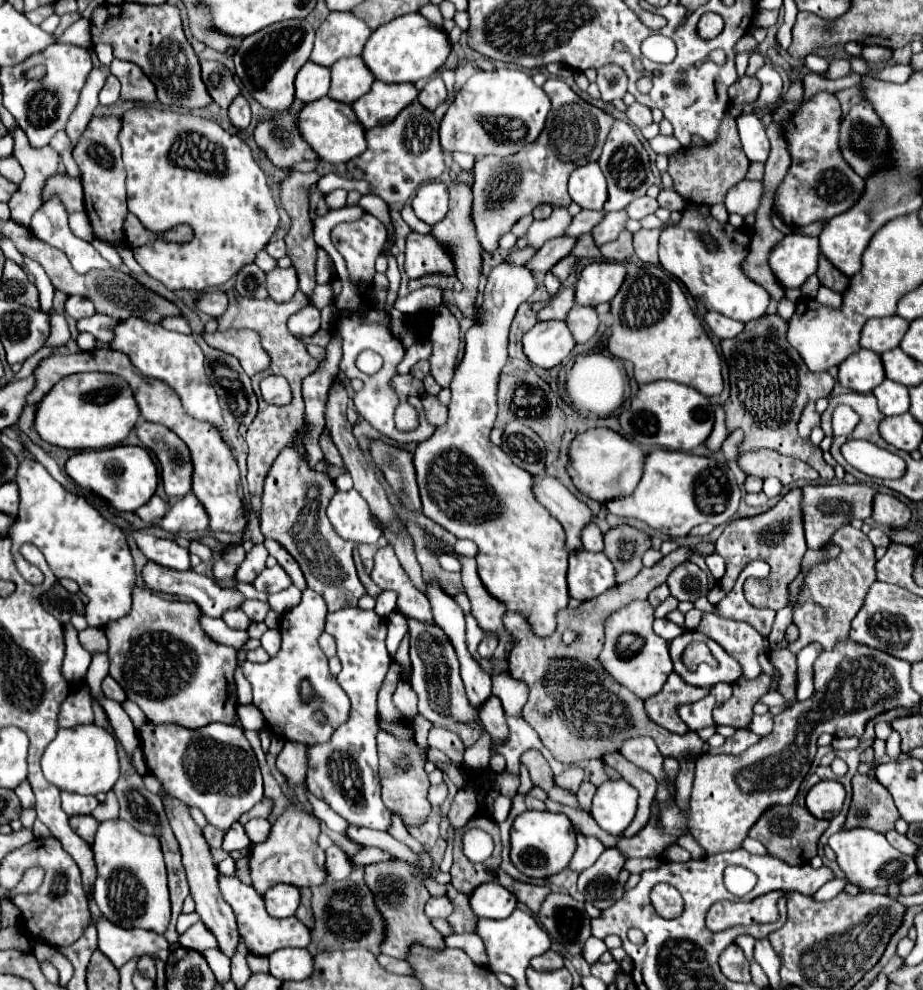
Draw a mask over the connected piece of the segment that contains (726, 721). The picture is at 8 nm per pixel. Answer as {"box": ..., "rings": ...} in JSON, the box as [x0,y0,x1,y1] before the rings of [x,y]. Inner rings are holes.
{"box":[713,674,771,727],"rings":[[[761,674],[753,680],[739,678],[732,684],[732,696],[729,701],[713,710],[713,718],[717,726],[733,725],[747,727],[753,717],[753,705],[769,691],[771,677]]]}

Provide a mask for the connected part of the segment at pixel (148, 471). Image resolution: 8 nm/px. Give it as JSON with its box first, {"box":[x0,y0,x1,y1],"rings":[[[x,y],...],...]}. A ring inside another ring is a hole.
{"box":[65,445,157,513],"rings":[[[117,445],[101,451],[81,451],[67,459],[65,473],[73,479],[75,485],[105,499],[119,513],[135,511],[145,505],[157,487],[157,469],[149,457],[149,451],[145,447],[133,445]]]}

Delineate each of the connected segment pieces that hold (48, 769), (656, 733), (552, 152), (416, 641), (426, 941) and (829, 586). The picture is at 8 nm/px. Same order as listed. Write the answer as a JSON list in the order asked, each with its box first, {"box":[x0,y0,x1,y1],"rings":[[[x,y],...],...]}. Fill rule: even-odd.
[{"box":[41,725,119,795],"rings":[[[79,725],[73,729],[59,729],[57,737],[47,745],[41,757],[41,769],[49,783],[61,791],[79,795],[107,793],[119,777],[119,757],[115,739],[97,725]]]},{"box":[505,547,703,811],"rings":[[[679,547],[653,567],[643,567],[631,581],[607,589],[605,593],[585,601],[577,609],[563,609],[563,613],[559,613],[557,617],[557,631],[551,637],[535,637],[527,621],[523,621],[519,613],[509,613],[509,625],[505,625],[505,629],[513,637],[513,649],[507,657],[509,673],[511,677],[525,681],[531,691],[529,701],[523,709],[523,717],[539,733],[543,745],[551,751],[551,755],[561,763],[573,765],[583,759],[599,759],[605,751],[621,749],[623,741],[629,737],[649,735],[655,739],[663,757],[675,757],[681,763],[677,783],[677,803],[681,811],[689,809],[695,769],[695,761],[687,759],[687,755],[701,753],[703,741],[693,731],[687,735],[673,735],[671,731],[651,723],[651,719],[645,715],[643,699],[639,699],[635,693],[631,693],[605,673],[603,665],[599,663],[599,653],[605,643],[605,621],[617,609],[623,609],[631,601],[647,599],[651,589],[665,583],[675,565],[687,561],[687,551],[687,547]],[[567,629],[577,633],[577,639],[571,645],[563,645],[561,641],[561,633]],[[573,661],[581,667],[573,667]]]},{"box":[473,77,613,251],"rings":[[[559,77],[545,81],[543,91],[551,99],[551,111],[543,133],[531,145],[525,145],[515,157],[483,157],[475,163],[473,175],[473,221],[477,227],[479,243],[485,251],[495,251],[503,233],[511,231],[511,225],[529,215],[537,205],[563,205],[571,203],[567,193],[567,179],[577,167],[597,161],[613,125],[613,117],[595,105],[583,101],[571,87]]]},{"box":[407,619,479,725],"rings":[[[407,619],[411,635],[411,665],[413,665],[413,691],[419,697],[419,713],[431,723],[473,723],[479,725],[479,711],[469,703],[465,685],[459,677],[459,661],[445,633],[437,625],[423,625],[421,621]]]},{"box":[365,851,445,959],"rings":[[[429,851],[417,853],[421,867],[415,867],[407,861],[393,859],[385,863],[373,863],[365,867],[365,883],[371,889],[375,897],[375,907],[383,917],[383,941],[381,941],[381,953],[391,955],[395,959],[405,959],[409,953],[409,947],[413,943],[423,943],[427,947],[445,947],[441,933],[427,921],[423,907],[429,901],[429,891],[425,887],[425,877],[433,873],[433,859]]]},{"box":[789,525,877,653],"rings":[[[845,525],[843,529],[839,529],[839,533],[835,533],[831,541],[835,541],[843,551],[837,559],[817,565],[805,579],[805,585],[799,595],[799,603],[793,613],[793,623],[799,627],[799,633],[801,633],[795,643],[789,643],[789,649],[793,653],[799,653],[805,645],[809,645],[815,639],[827,647],[847,639],[851,621],[863,607],[869,587],[877,581],[875,547],[863,531],[853,529],[851,525]]]}]

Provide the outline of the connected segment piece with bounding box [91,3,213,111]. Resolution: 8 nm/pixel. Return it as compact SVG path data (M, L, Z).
M101 5L91 15L91 37L93 43L111 43L113 57L131 61L143 69L157 89L161 105L175 111L201 109L213 103L211 95L201 81L199 57L183 35L179 9L173 5Z

